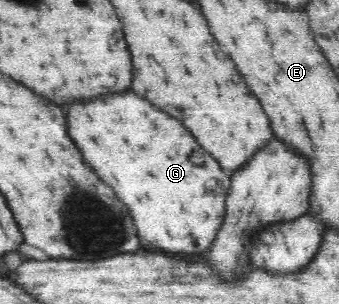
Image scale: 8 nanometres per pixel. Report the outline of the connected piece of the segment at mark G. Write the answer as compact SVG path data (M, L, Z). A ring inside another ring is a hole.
M133 93L103 99L85 107L75 105L67 109L67 113L71 135L79 145L85 161L91 163L101 181L111 185L117 197L127 205L129 215L135 219L143 241L181 259L199 259L200 255L209 251L225 219L225 197L230 188L231 176L221 171L219 163L213 157L205 159L205 151L195 143L189 131L185 131L185 127L177 119L165 115L163 111L157 111L155 107L145 103L145 99L135 97ZM209 179L217 179L221 185L203 185Z

